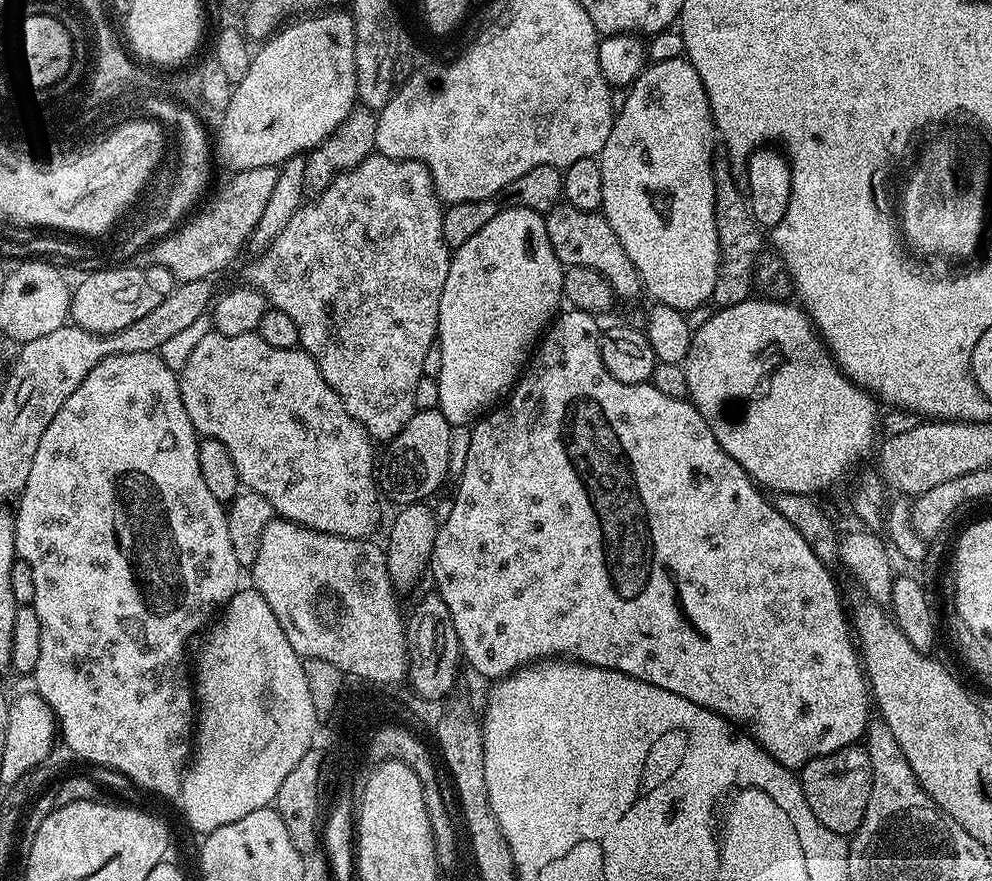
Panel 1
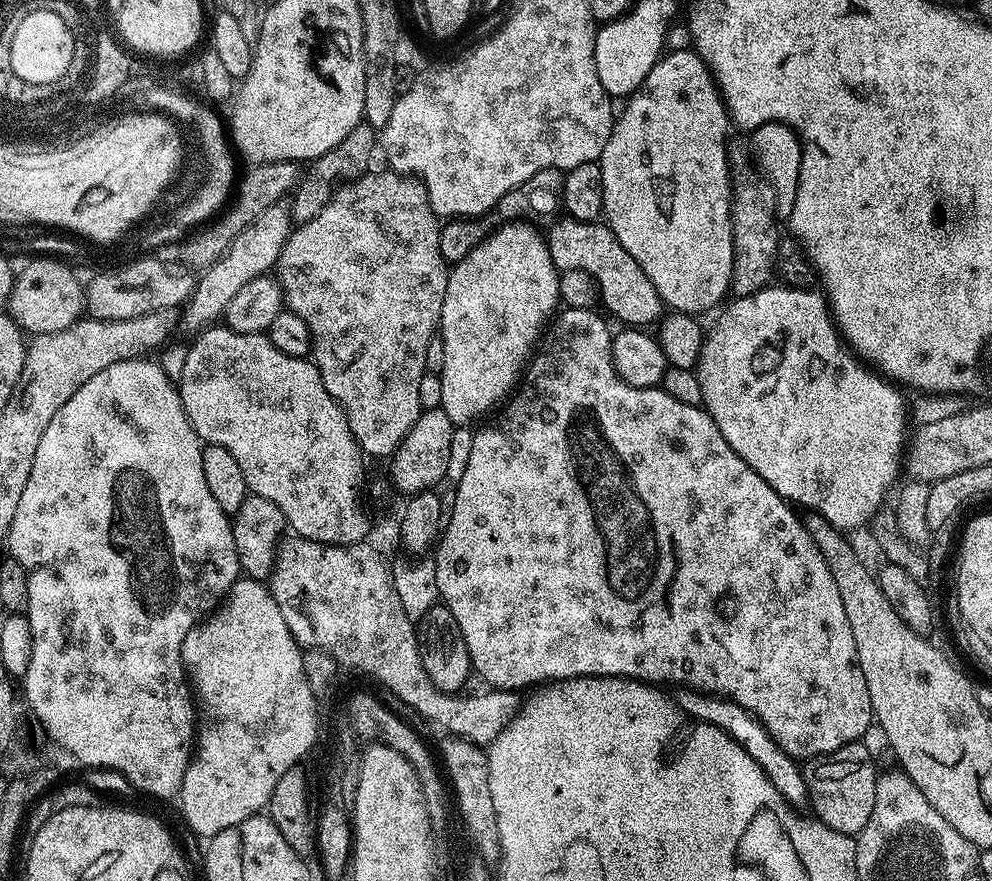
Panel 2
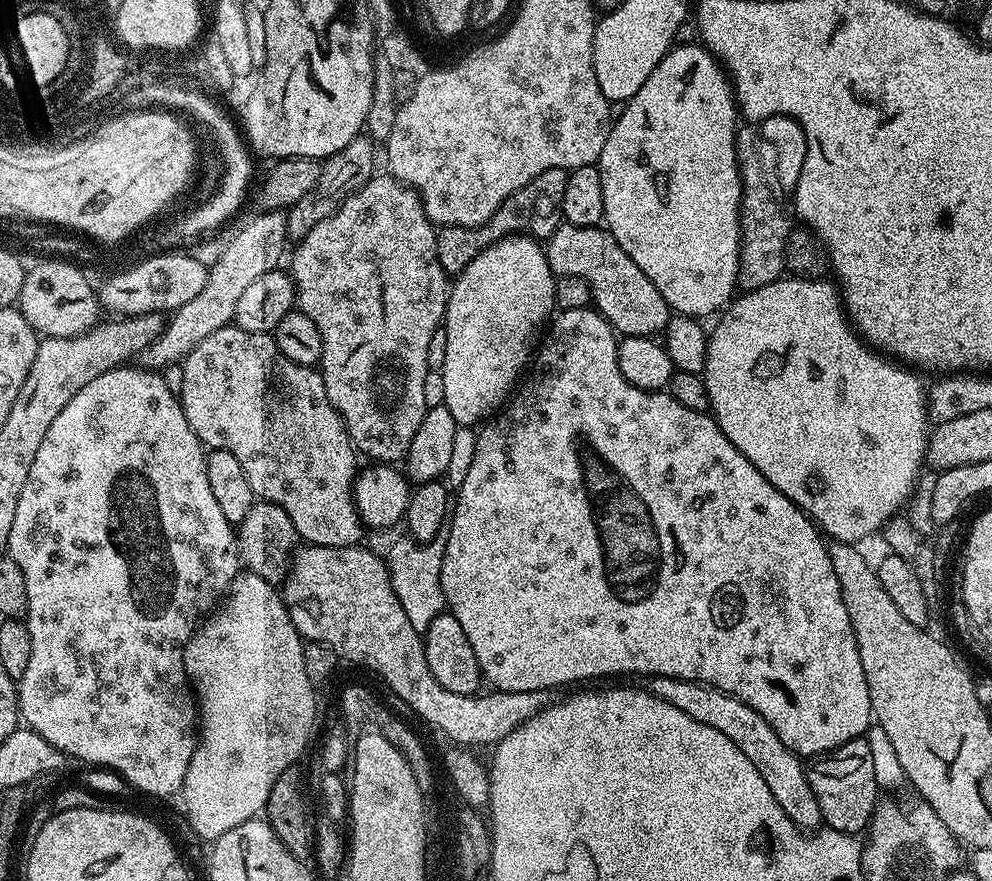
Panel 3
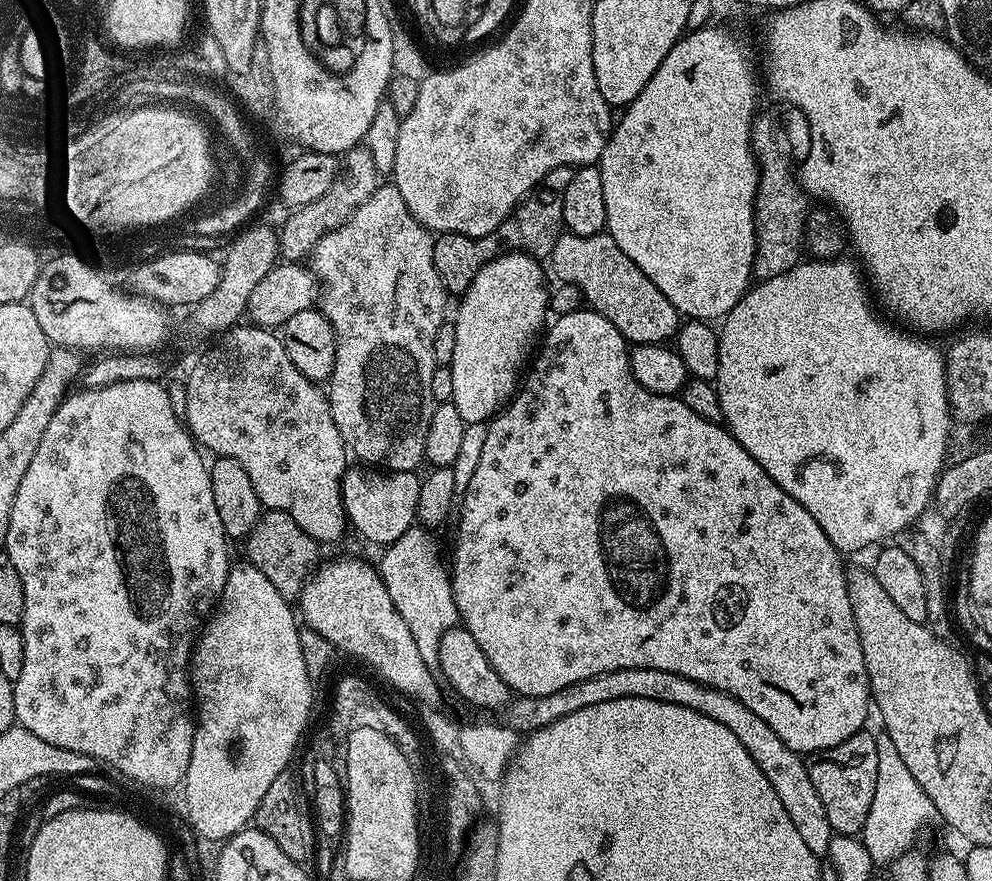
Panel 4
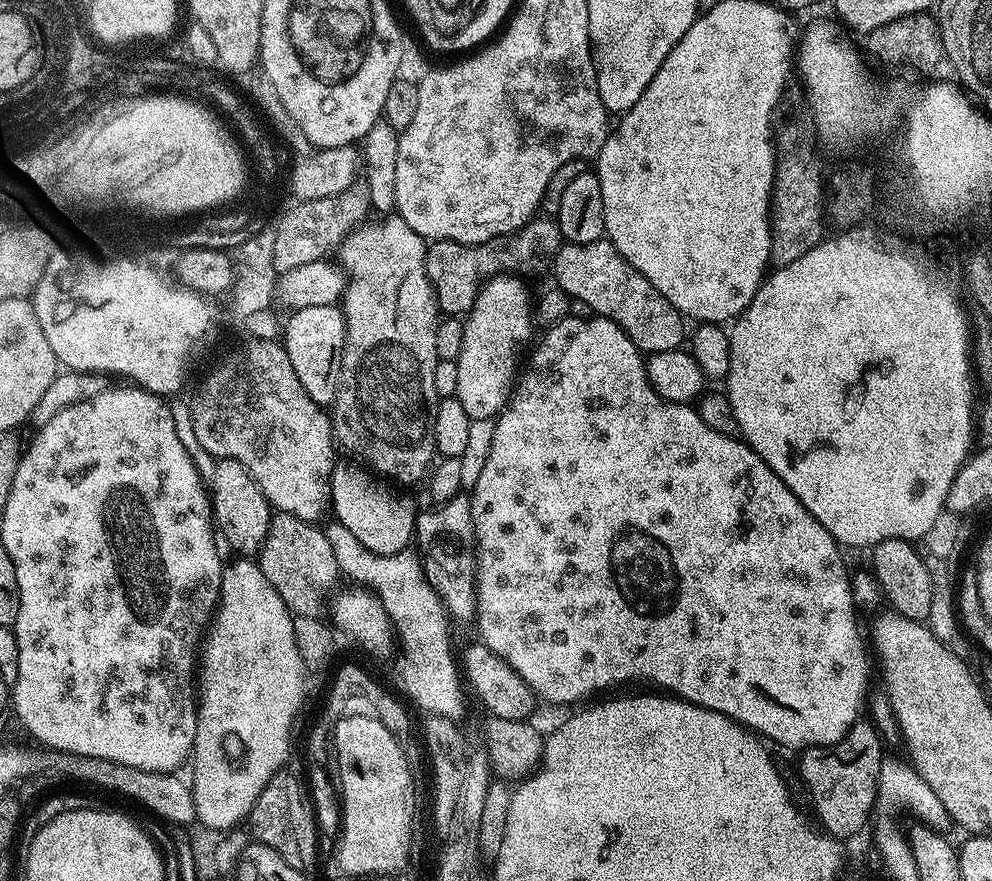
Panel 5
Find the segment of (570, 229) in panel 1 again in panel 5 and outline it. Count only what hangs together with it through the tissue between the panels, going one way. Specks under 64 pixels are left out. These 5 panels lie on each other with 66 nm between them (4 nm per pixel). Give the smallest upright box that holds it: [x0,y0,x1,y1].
[550,238,685,354]

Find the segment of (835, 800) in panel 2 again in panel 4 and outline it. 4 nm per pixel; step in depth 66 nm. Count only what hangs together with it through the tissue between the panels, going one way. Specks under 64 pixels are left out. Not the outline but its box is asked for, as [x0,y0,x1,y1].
[806,730,877,837]

